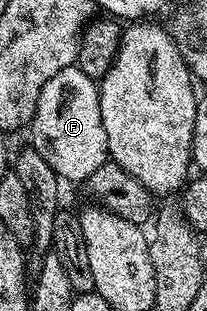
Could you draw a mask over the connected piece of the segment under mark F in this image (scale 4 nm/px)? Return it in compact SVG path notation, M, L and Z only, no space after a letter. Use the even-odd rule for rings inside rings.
M76 65L56 73L39 93L38 107L31 122L31 145L55 169L58 180L87 181L99 165L110 162L107 133L99 109L98 80L87 77Z

